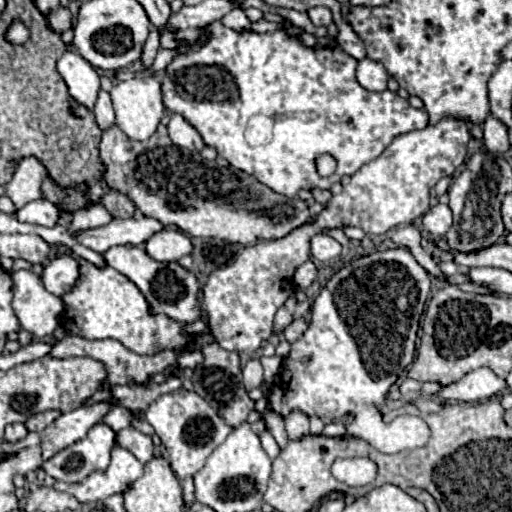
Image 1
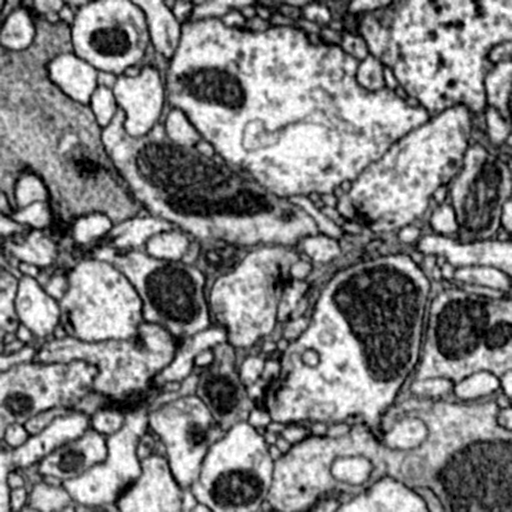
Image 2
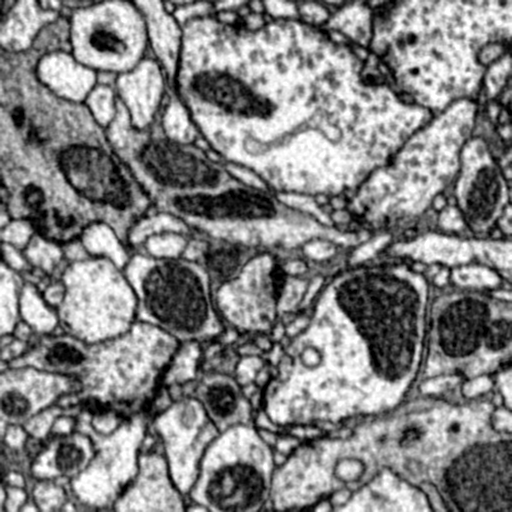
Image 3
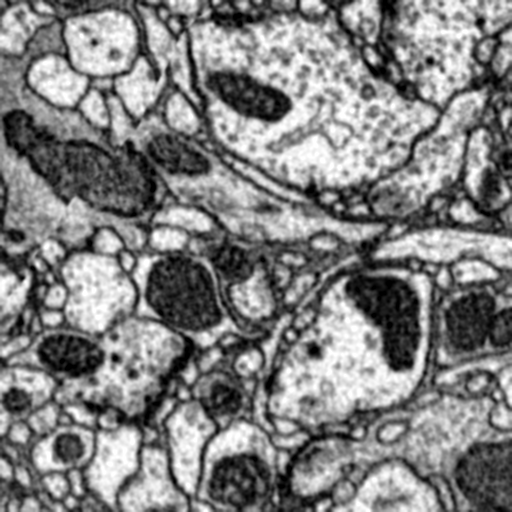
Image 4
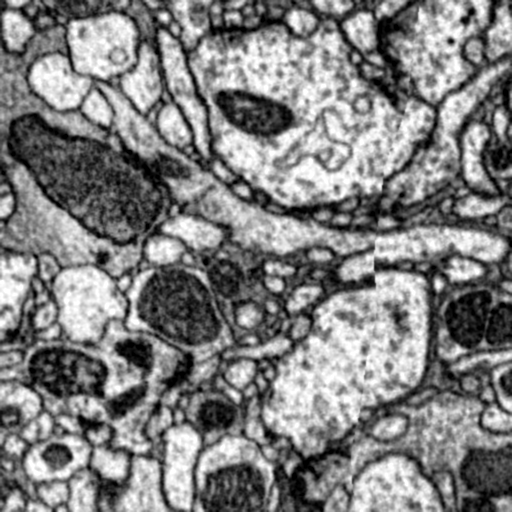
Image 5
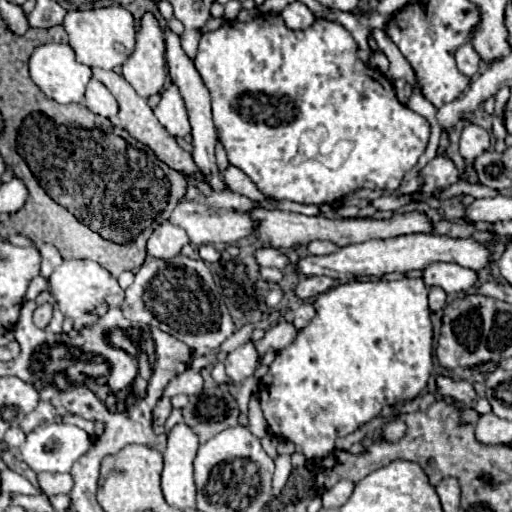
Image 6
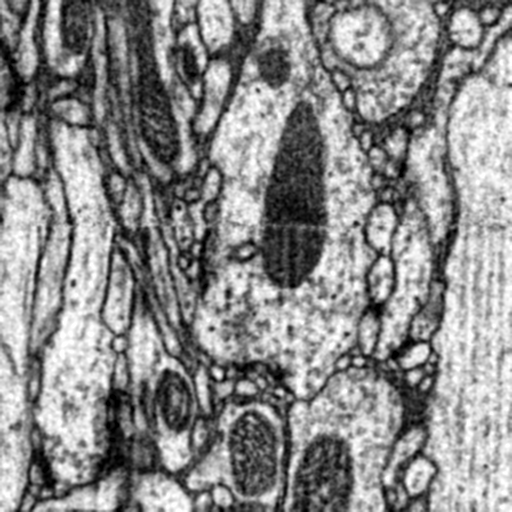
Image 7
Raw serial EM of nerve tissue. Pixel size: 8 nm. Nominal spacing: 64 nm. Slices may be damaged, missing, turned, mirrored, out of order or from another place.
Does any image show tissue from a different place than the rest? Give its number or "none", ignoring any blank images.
7

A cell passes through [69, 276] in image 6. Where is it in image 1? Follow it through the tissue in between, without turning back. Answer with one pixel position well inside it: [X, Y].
[105, 305]

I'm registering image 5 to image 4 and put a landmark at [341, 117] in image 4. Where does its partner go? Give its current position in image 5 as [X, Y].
[335, 130]

